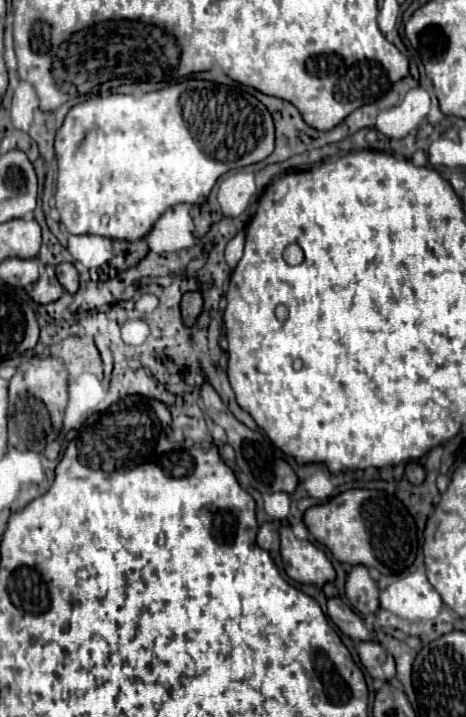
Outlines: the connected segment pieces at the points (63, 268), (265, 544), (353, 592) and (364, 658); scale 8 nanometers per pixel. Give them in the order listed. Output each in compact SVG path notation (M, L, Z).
M59 264L59 266L55 268L55 272L57 272L57 278L59 278L61 286L63 286L69 294L75 294L77 288L79 288L79 274L77 274L75 266L73 266L73 264Z
M265 522L257 532L257 546L267 552L279 552L279 532L277 522Z
M355 566L345 582L345 594L357 614L375 614L379 610L379 588L365 566Z
M357 642L357 654L371 678L379 678L385 682L395 676L395 660L379 642Z

